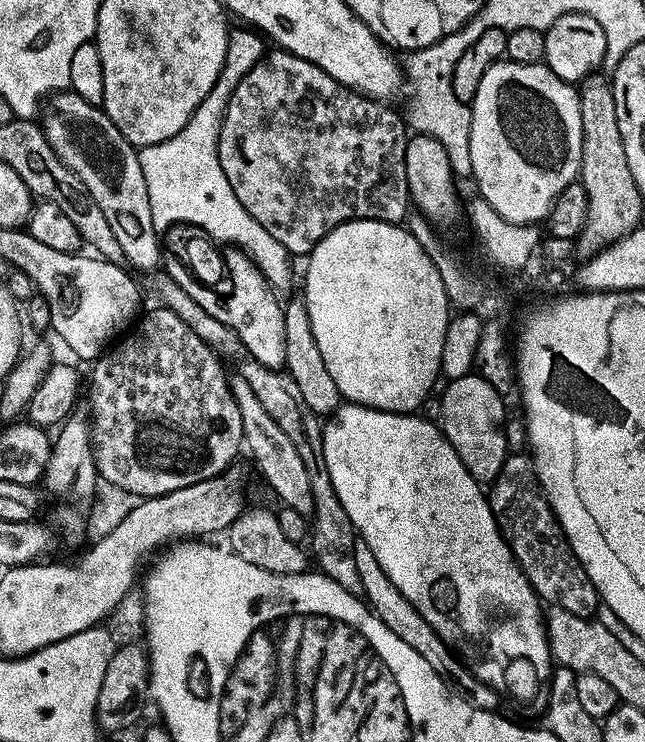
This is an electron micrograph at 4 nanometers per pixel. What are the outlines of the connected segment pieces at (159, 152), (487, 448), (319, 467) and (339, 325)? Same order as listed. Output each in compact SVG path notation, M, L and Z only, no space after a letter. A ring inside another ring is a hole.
M254 30L244 31L248 32L229 31L226 64L222 74L218 78L214 90L210 90L210 94L206 94L206 102L202 102L202 106L198 106L198 110L194 114L194 118L190 118L186 130L182 130L182 134L178 134L158 146L139 149L140 166L142 174L146 178L146 190L150 192L150 210L154 212L154 226L157 232L164 234L177 226L201 228L217 244L238 248L241 252L246 253L260 267L260 272L272 287L272 291L277 294L285 294L284 292L288 292L292 288L293 257L288 255L286 246L282 246L282 242L277 242L269 232L262 230L262 226L258 226L258 222L254 222L254 218L250 218L246 206L242 206L242 202L238 202L238 194L234 194L234 186L230 186L230 178L226 178L220 161L220 128L224 125L228 103L232 101L232 96L238 90L240 83L262 63L266 55L265 37Z
M471 374L461 380L451 381L449 388L442 393L442 431L445 438L454 446L462 466L482 486L491 486L504 472L510 455L508 432L504 423L508 420L508 408L505 397L490 386L482 377Z
M160 275L155 277L156 292L160 295L159 303L171 312L177 312L182 322L186 322L186 326L190 326L190 330L194 330L194 334L198 334L198 338L202 338L202 342L206 342L206 346L210 346L218 356L225 361L233 360L240 367L238 376L250 384L255 397L262 402L263 409L277 423L278 429L294 442L299 457L305 462L314 492L315 515L310 522L312 526L310 552L314 557L315 567L317 564L320 567L317 569L323 575L330 577L341 592L349 592L358 598L363 597L362 578L358 578L358 561L354 559L358 533L350 522L350 514L346 514L346 506L342 506L338 498L334 482L330 480L330 470L324 461L324 430L321 417L314 415L312 408L306 406L306 398L302 398L298 382L294 382L294 378L288 375L287 371L273 370L259 364L245 350L244 344L238 338L238 334L234 334L234 330L222 326L218 318L210 318L210 314L206 314L206 310L202 310L202 306L198 306L194 298L190 298L190 294L186 294L186 290L182 290L182 286L178 286L178 282L174 282L171 276Z
M355 220L349 224L338 226L338 230L334 230L325 240L320 241L307 264L308 281L304 284L302 296L307 301L310 322L313 324L314 338L317 339L318 349L322 352L322 359L325 360L326 367L330 370L330 378L334 378L341 397L347 403L361 404L363 408L373 408L379 412L397 412L400 416L419 413L425 402L435 393L432 391L436 388L436 379L441 379L448 324L454 316L448 301L446 286L443 285L438 266L432 261L431 256L426 254L426 250L419 245L418 240L407 227L386 222L374 222L373 220Z

